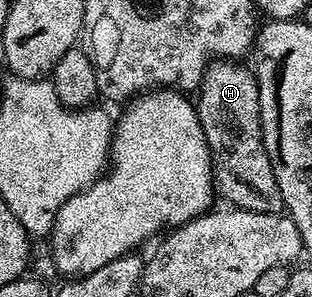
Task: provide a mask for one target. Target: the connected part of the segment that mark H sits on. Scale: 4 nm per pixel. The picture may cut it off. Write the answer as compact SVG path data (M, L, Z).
M214 59L208 64L208 68L204 70L204 79L201 81L198 94L200 94L200 100L195 100L194 106L196 112L200 115L200 124L204 130L204 136L206 137L206 145L208 146L208 152L212 158L212 177L214 180L215 190L225 199L225 204L231 205L233 208L242 211L257 211L258 213L274 213L275 215L281 214L284 211L284 202L282 201L282 189L278 189L278 181L274 177L274 169L272 168L272 162L270 157L266 153L264 148L264 138L262 137L262 117L260 116L260 90L256 84L256 73L251 66L243 67L243 62L234 59Z

